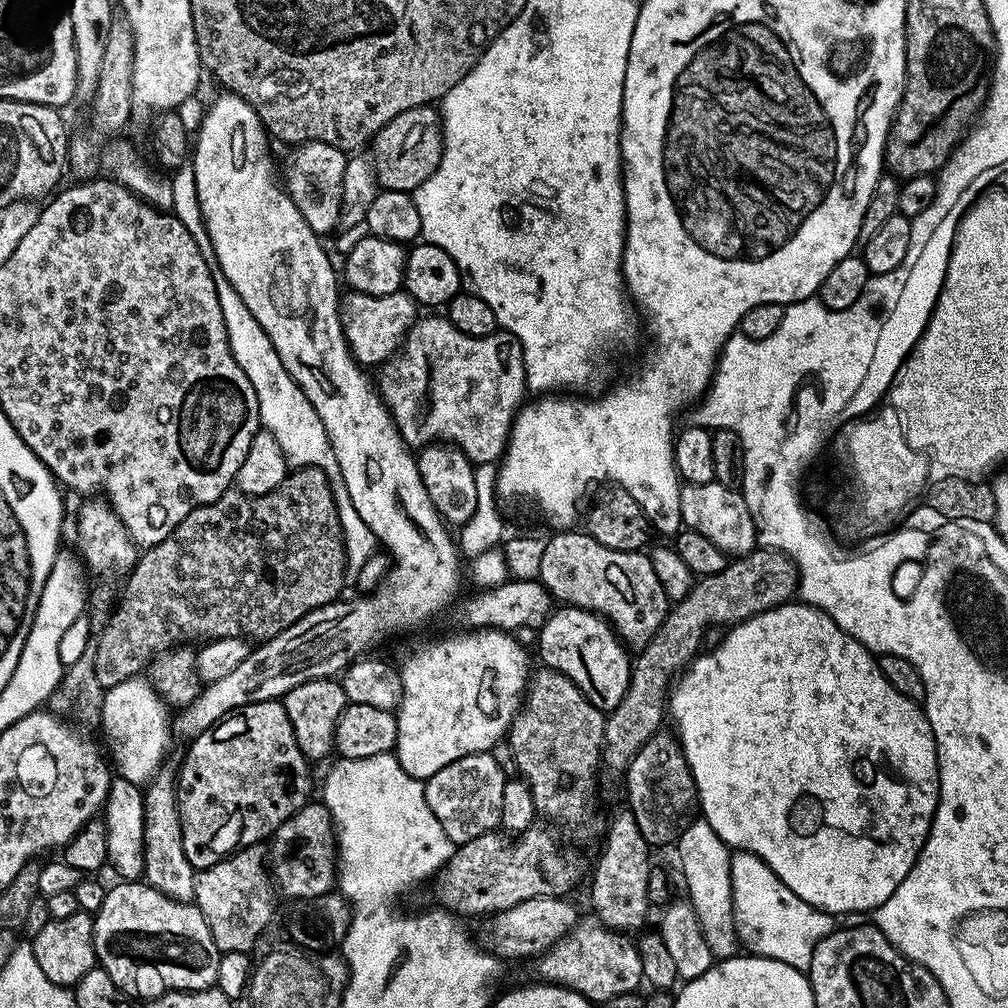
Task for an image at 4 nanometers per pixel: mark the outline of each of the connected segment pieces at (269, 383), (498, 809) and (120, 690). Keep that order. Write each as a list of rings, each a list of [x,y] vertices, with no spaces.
[[[232,310],[225,311],[226,334],[238,366],[242,366],[246,378],[250,378],[250,386],[254,386],[263,431],[274,434],[274,438],[278,438],[278,446],[282,446],[282,454],[286,458],[289,469],[317,468],[326,474],[328,485],[331,486],[334,494],[340,525],[344,531],[344,549],[348,555],[347,575],[356,578],[366,566],[368,557],[378,552],[376,536],[370,530],[370,526],[362,522],[358,510],[354,510],[354,502],[350,502],[350,494],[346,490],[346,482],[342,478],[338,458],[326,434],[326,426],[322,426],[322,418],[318,418],[306,394],[302,394],[300,387],[282,366],[266,330],[262,330],[262,326],[258,326],[258,322],[252,316],[239,315],[235,316]]]
[[[475,752],[466,758],[458,758],[450,762],[450,766],[442,766],[438,774],[428,777],[424,786],[426,802],[434,818],[442,822],[442,830],[446,830],[453,845],[465,844],[470,838],[500,828],[505,779],[491,752]]]
[[[133,678],[118,682],[118,686],[105,691],[100,724],[108,735],[108,744],[112,747],[110,760],[119,779],[144,786],[160,771],[165,763],[164,755],[172,744],[172,720],[168,712],[169,705],[165,704],[147,679]]]

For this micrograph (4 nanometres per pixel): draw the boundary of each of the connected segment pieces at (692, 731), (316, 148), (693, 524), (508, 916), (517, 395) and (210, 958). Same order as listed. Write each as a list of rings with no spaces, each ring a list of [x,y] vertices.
[[[789,602],[778,606],[774,610],[766,610],[754,618],[744,620],[741,624],[731,625],[725,631],[724,640],[719,646],[697,656],[683,672],[679,673],[678,679],[671,685],[668,693],[666,712],[670,717],[670,722],[672,718],[672,724],[676,727],[677,733],[675,732],[675,735],[678,737],[680,751],[684,753],[686,762],[692,771],[698,793],[698,808],[702,813],[702,819],[713,827],[714,833],[718,834],[718,838],[724,844],[727,844],[730,849],[752,852],[758,858],[762,858],[762,862],[766,862],[766,866],[770,866],[770,870],[774,870],[774,874],[778,874],[780,881],[790,890],[794,890],[794,894],[798,894],[798,898],[810,902],[814,907],[829,914],[837,914],[836,912],[864,912],[864,914],[868,914],[871,913],[872,909],[882,906],[886,902],[886,898],[890,898],[890,894],[894,894],[894,890],[898,890],[902,878],[906,878],[906,874],[910,874],[918,854],[926,842],[928,831],[932,828],[932,819],[936,813],[938,798],[940,797],[940,767],[936,761],[936,739],[923,707],[917,701],[898,694],[898,690],[894,690],[894,686],[890,686],[890,682],[886,682],[886,678],[880,669],[880,661],[873,653],[869,652],[868,645],[859,644],[854,637],[843,632],[834,622],[834,618],[830,618],[822,610],[811,608],[803,602]]]
[[[309,140],[307,144],[299,145],[295,149],[292,161],[288,164],[288,173],[283,183],[294,206],[306,218],[306,226],[318,234],[332,232],[340,224],[342,210],[342,174],[346,174],[348,156],[340,148],[323,144],[317,140]]]
[[[718,483],[684,484],[680,490],[680,505],[684,528],[698,530],[705,538],[710,538],[718,550],[725,552],[729,558],[744,556],[758,546],[756,523],[750,506],[746,506],[743,491],[727,488]]]
[[[543,896],[542,898],[529,898],[527,902],[518,902],[510,910],[502,910],[487,917],[484,928],[482,944],[487,951],[501,961],[528,960],[539,958],[548,952],[570,930],[574,930],[578,919],[576,908],[571,899],[563,896]]]
[[[428,315],[432,316],[425,320],[424,317],[417,319],[400,345],[400,351],[379,369],[379,394],[409,449],[419,450],[443,442],[460,448],[473,465],[495,465],[504,455],[516,413],[526,400],[522,346],[516,337],[503,330],[474,338],[470,334],[462,334],[462,330],[448,321],[447,315]]]
[[[116,882],[116,885],[111,885],[105,900],[94,914],[92,933],[99,967],[104,968],[113,982],[133,998],[149,995],[144,983],[152,975],[156,975],[165,984],[165,989],[174,992],[206,990],[213,987],[218,978],[218,962],[222,953],[199,908],[195,903],[183,904],[180,900],[170,898],[154,890],[147,882]]]

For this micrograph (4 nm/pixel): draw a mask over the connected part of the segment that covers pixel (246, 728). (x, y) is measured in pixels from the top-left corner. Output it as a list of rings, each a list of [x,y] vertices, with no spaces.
[[[280,700],[238,706],[217,724],[198,733],[190,744],[184,765],[178,768],[176,797],[180,803],[182,850],[186,850],[186,858],[197,870],[214,866],[214,862],[231,856],[237,848],[267,841],[286,818],[313,799],[310,762],[298,750],[294,726],[290,726],[286,706]]]

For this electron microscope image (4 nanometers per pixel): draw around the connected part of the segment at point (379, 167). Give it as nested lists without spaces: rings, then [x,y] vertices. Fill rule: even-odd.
[[[423,104],[414,110],[398,114],[370,141],[370,159],[376,170],[376,183],[381,189],[415,193],[438,170],[444,154],[444,126],[442,116],[435,107]]]

